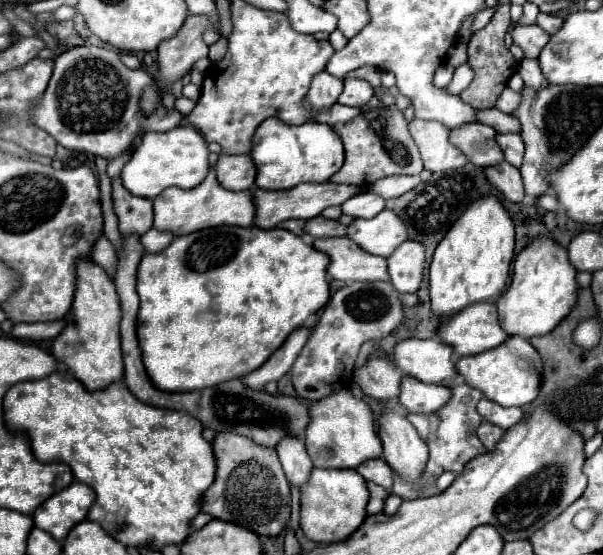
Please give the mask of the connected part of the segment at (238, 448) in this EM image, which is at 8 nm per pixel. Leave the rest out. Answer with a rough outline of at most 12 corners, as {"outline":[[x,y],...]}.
{"outline":[[217,433],[201,511],[277,537],[291,495],[275,447]]}

